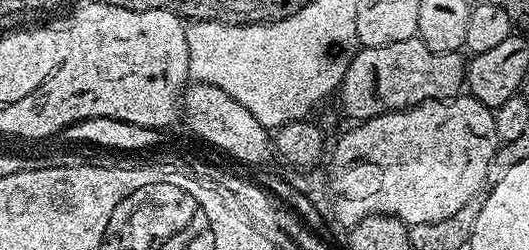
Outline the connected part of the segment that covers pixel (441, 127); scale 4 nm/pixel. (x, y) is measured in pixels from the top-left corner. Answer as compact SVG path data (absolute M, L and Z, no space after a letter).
M458 94L448 100L425 100L422 104L416 104L410 108L400 108L398 112L384 112L382 116L373 116L370 120L363 120L352 125L350 132L345 132L337 140L333 148L333 157L329 160L329 192L333 195L333 216L344 226L357 224L368 216L394 216L404 224L430 224L439 222L443 218L451 218L451 214L463 210L463 206L474 203L478 199L477 191L486 187L489 178L491 158L495 158L499 147L499 141L495 134L494 109L488 108L483 102L479 102L474 96Z

